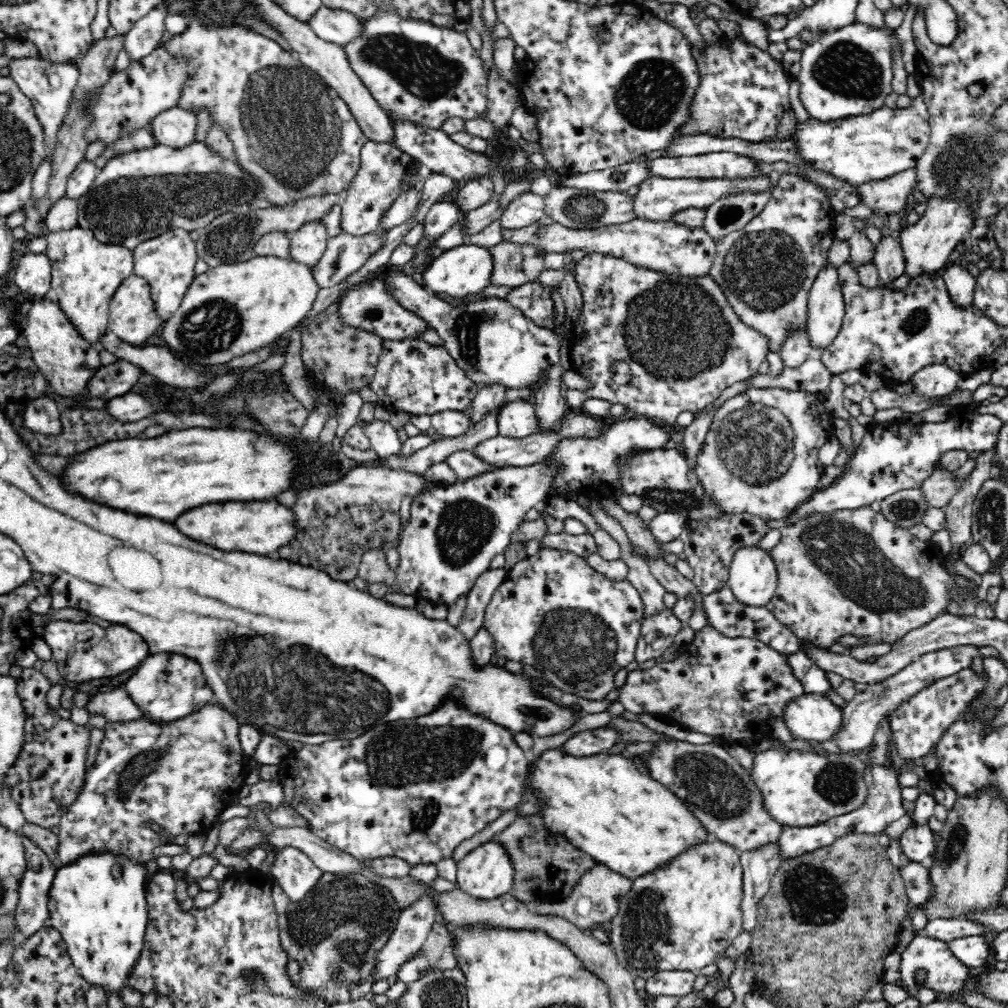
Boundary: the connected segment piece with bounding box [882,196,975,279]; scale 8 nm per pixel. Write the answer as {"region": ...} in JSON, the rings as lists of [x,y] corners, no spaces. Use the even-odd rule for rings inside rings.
{"region":[[[932,196],[928,198],[926,204],[926,212],[913,225],[898,227],[896,213],[883,219],[882,225],[895,234],[900,241],[905,260],[905,273],[910,279],[920,274],[941,272],[948,265],[948,256],[952,250],[960,247],[974,226],[973,210],[967,202],[956,202],[951,198]]]}

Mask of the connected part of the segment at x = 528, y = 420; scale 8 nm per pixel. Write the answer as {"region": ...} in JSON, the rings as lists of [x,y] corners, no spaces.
{"region":[[[515,401],[504,405],[498,414],[498,434],[526,438],[538,430],[538,415],[532,401]]]}

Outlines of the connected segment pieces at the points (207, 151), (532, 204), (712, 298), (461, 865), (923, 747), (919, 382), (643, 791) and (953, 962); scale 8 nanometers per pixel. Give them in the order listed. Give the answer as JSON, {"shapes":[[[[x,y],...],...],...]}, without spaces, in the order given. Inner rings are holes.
{"shapes":[[[[194,141],[182,148],[157,144],[153,148],[128,152],[112,157],[99,169],[92,186],[76,199],[77,226],[90,230],[103,243],[125,246],[133,250],[142,242],[170,234],[176,229],[188,232],[200,230],[216,217],[237,209],[244,209],[257,196],[256,179],[240,167],[236,157],[222,157],[206,143]]],[[[531,190],[518,194],[508,205],[500,218],[503,228],[520,230],[539,221],[544,216],[544,197]]],[[[591,252],[587,253],[581,260],[575,262],[576,281],[581,290],[583,307],[580,316],[576,319],[572,330],[569,332],[570,356],[572,356],[573,370],[580,376],[586,378],[592,386],[585,391],[588,399],[596,398],[607,400],[610,405],[621,404],[628,409],[628,412],[641,414],[654,423],[673,424],[676,417],[682,412],[690,411],[700,413],[703,409],[711,406],[721,395],[722,391],[732,386],[734,382],[745,381],[754,377],[758,373],[760,365],[767,360],[769,354],[769,341],[758,330],[753,330],[747,326],[742,319],[734,313],[734,309],[724,296],[722,287],[708,274],[701,277],[688,277],[680,274],[670,274],[662,271],[650,270],[646,267],[632,265],[622,258],[612,255]]],[[[486,842],[458,862],[457,888],[480,899],[493,899],[513,888],[515,867],[500,842]]],[[[966,667],[954,674],[939,678],[900,703],[890,714],[890,728],[899,757],[914,760],[932,752],[942,740],[942,734],[966,712],[972,700],[986,686],[986,673]]],[[[934,364],[934,366],[922,368],[914,374],[910,382],[918,394],[934,399],[952,394],[956,389],[956,384],[962,378],[963,375],[956,372],[952,367]]],[[[552,748],[542,752],[529,767],[525,780],[532,788],[534,798],[540,800],[540,815],[552,835],[564,837],[572,847],[632,880],[654,872],[670,859],[684,854],[690,846],[698,846],[713,837],[698,818],[687,810],[681,798],[650,775],[640,772],[634,762],[636,756],[626,758],[620,753],[570,755],[564,754],[562,748]]],[[[915,935],[914,939],[908,944],[908,947],[902,952],[900,960],[901,981],[910,988],[917,986],[914,979],[914,972],[918,969],[926,971],[926,980],[924,986],[932,988],[938,996],[955,997],[963,993],[966,982],[970,980],[972,973],[968,966],[962,964],[950,951],[946,942],[929,938],[926,936]]]]}

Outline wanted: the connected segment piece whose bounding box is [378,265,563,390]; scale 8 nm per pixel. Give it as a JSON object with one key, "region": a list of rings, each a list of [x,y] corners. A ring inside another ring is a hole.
{"region":[[[386,265],[378,276],[386,292],[436,330],[444,341],[443,348],[478,388],[500,384],[505,390],[533,390],[546,370],[560,361],[561,338],[553,330],[537,326],[506,299],[488,297],[455,306],[416,283],[406,267]]]}

